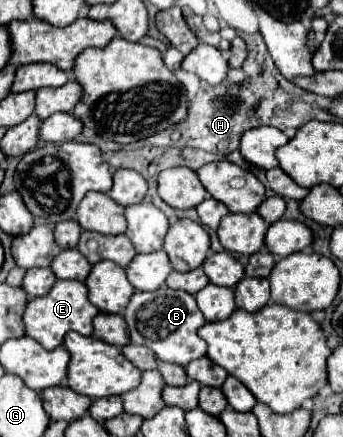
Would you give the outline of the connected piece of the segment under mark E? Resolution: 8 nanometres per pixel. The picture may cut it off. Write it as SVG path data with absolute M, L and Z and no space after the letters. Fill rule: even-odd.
M55 281L51 291L43 297L31 299L27 303L27 309L23 313L25 333L39 341L45 349L55 349L63 343L63 337L67 331L77 331L81 335L93 333L93 317L99 313L99 309L87 299L87 287L81 281Z

